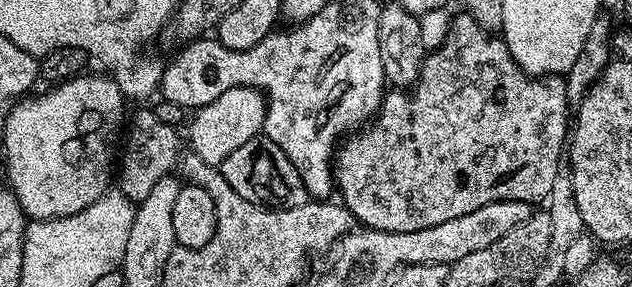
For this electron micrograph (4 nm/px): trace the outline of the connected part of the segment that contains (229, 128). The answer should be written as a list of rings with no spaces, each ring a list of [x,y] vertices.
[[[233,88],[232,90],[224,90],[224,94],[220,94],[220,98],[216,98],[202,108],[197,109],[193,113],[194,118],[192,116],[189,119],[190,144],[188,140],[188,148],[191,148],[202,159],[201,163],[203,165],[222,165],[224,158],[228,158],[228,154],[232,154],[232,150],[236,150],[239,146],[244,146],[244,142],[248,142],[248,138],[257,136],[262,132],[262,123],[266,117],[266,101],[266,97],[257,88]]]

